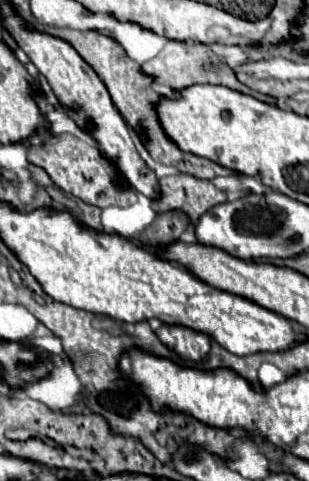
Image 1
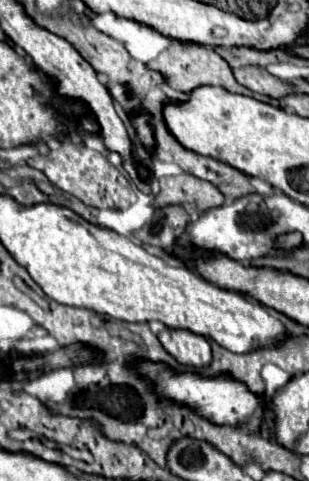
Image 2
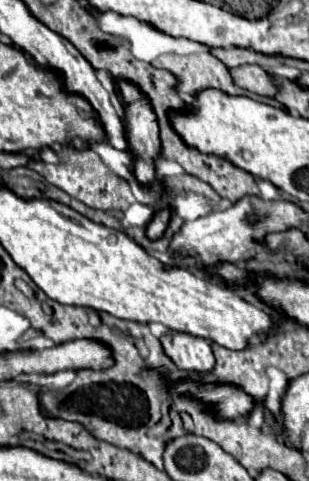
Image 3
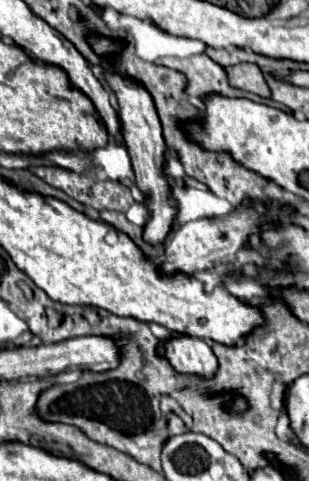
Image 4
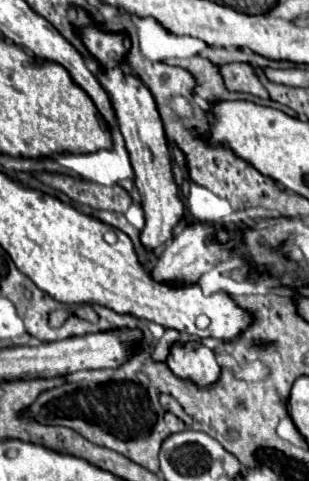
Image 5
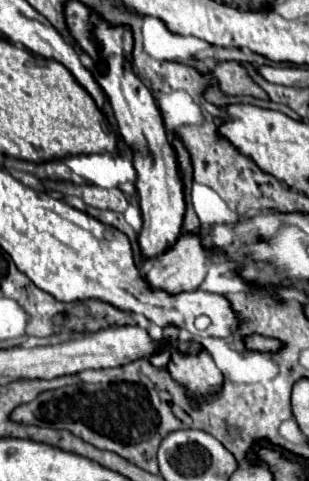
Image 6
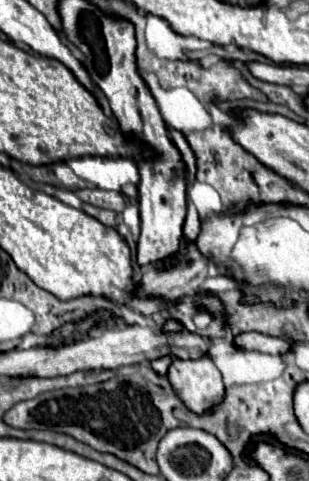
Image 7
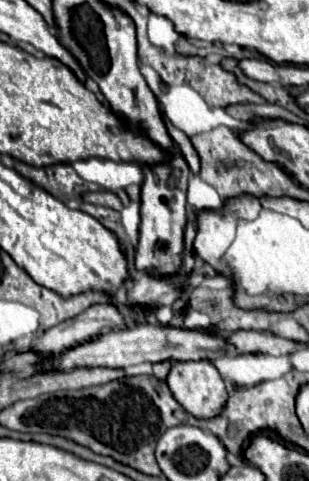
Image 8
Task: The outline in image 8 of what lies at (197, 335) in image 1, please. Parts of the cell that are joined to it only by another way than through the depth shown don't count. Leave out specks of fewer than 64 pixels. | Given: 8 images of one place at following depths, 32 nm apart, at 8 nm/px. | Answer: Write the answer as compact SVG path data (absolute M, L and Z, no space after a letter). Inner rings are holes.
M210 360L174 362L166 380L174 398L196 418L216 416L228 398L224 380Z

